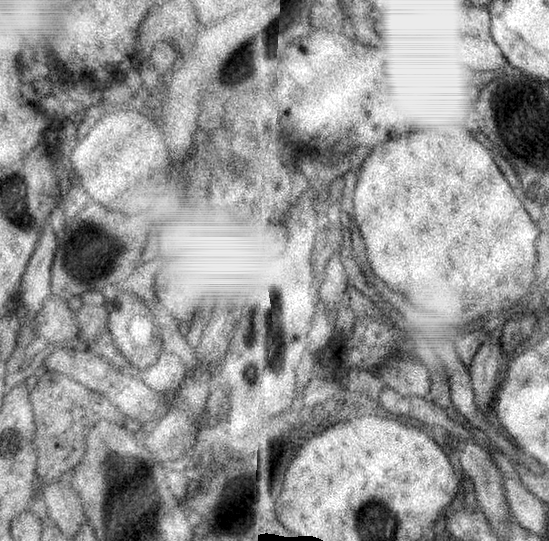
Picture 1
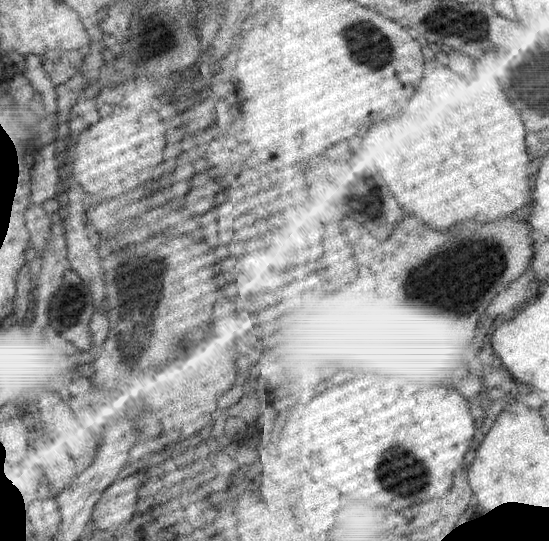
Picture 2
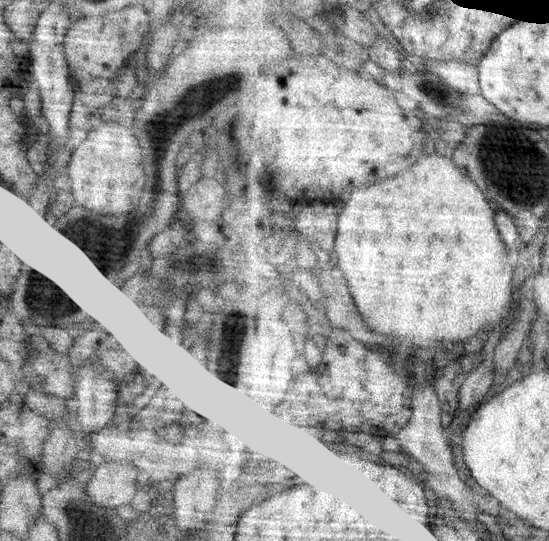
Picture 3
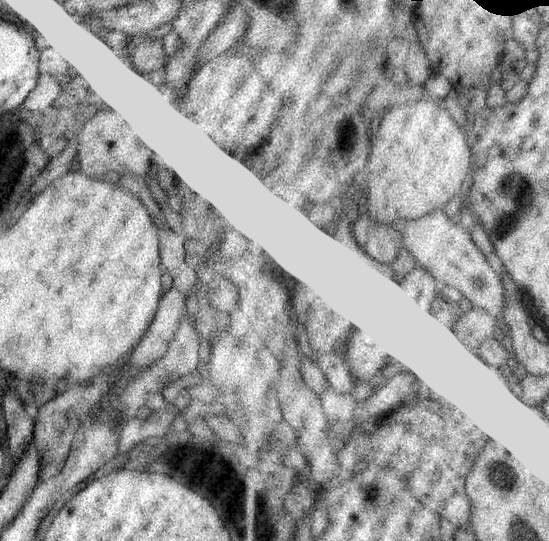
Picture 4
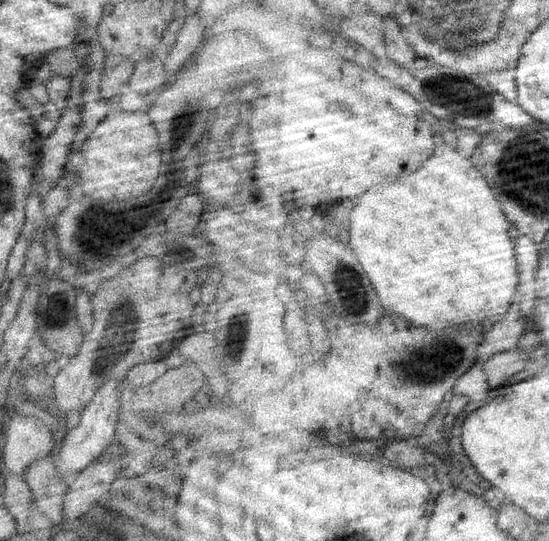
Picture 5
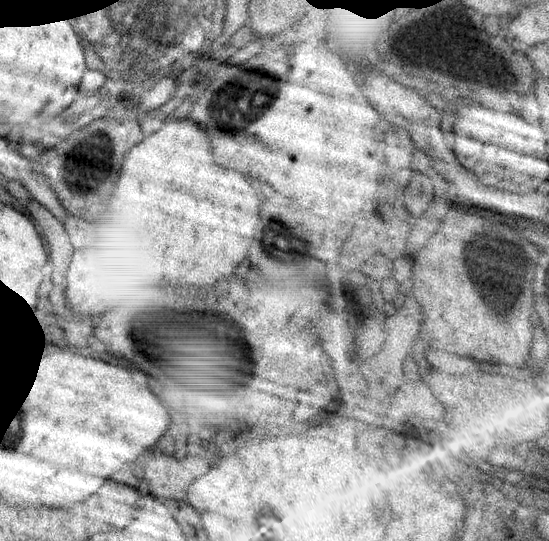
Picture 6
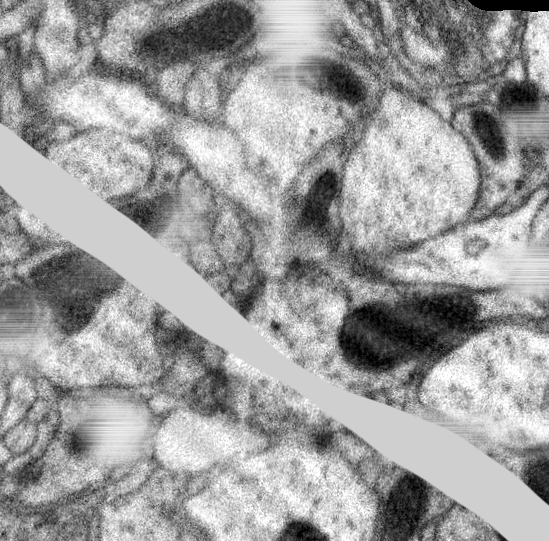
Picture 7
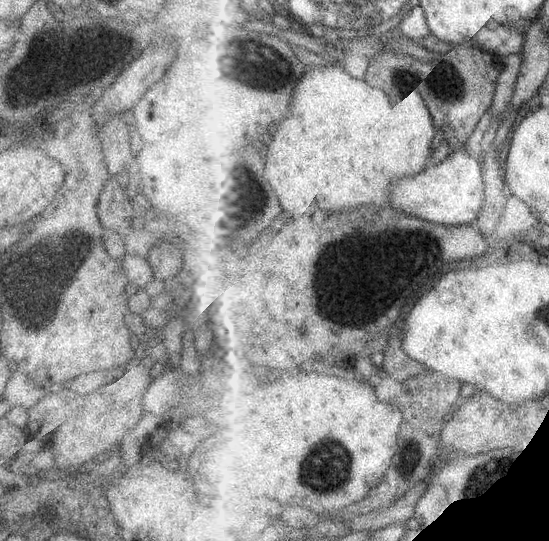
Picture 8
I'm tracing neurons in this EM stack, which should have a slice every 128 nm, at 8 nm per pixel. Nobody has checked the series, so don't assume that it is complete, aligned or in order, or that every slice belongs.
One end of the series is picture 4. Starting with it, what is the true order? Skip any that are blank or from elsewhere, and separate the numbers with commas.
4, 1, 3, 5, 2, 6, 8, 7

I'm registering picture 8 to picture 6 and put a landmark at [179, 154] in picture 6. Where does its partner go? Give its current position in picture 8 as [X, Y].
[339, 111]

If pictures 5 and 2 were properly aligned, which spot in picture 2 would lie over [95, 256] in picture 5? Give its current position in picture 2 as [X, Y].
[116, 254]

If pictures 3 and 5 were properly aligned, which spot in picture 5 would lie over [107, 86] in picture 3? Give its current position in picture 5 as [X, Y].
[138, 73]

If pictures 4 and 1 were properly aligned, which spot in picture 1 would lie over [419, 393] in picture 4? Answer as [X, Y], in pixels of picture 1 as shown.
[92, 362]

